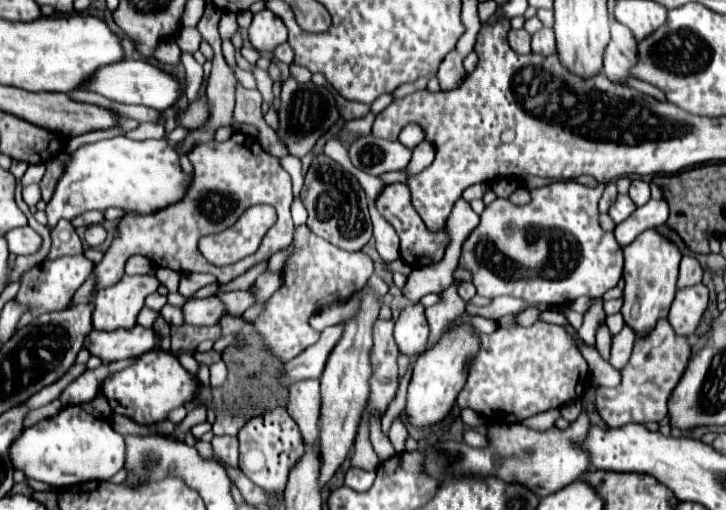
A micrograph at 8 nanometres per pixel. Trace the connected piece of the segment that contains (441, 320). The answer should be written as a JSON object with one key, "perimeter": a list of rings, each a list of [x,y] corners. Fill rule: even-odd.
{"perimeter":[[[452,284],[448,290],[444,290],[440,294],[440,304],[426,308],[426,318],[430,324],[430,336],[428,336],[428,346],[434,346],[442,332],[458,318],[466,312],[466,302],[458,296],[456,286]]]}

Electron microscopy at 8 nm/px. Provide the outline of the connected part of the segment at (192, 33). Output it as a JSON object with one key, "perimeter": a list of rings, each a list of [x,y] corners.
{"perimeter":[[[182,27],[175,38],[176,43],[184,53],[188,53],[189,48],[198,49],[201,40],[202,38],[196,27]]]}

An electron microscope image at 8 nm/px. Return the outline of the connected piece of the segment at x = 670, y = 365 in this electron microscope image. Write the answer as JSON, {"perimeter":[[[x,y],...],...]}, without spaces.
{"perimeter":[[[660,320],[654,334],[634,344],[630,362],[622,370],[622,384],[616,388],[596,390],[596,410],[610,426],[624,426],[630,422],[660,422],[668,416],[668,398],[678,384],[686,362],[690,358],[690,340],[676,336],[668,320]]]}

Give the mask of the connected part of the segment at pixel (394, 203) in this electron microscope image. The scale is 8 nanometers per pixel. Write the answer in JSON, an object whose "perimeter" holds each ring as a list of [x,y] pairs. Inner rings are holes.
{"perimeter":[[[396,182],[396,184],[384,186],[380,196],[376,198],[376,206],[378,206],[378,212],[394,226],[396,234],[400,236],[400,258],[404,262],[408,262],[408,264],[432,264],[432,262],[442,260],[444,250],[450,244],[450,236],[446,234],[446,228],[442,228],[438,232],[432,232],[426,228],[426,224],[422,222],[422,218],[418,216],[418,212],[412,206],[408,184]]]}

